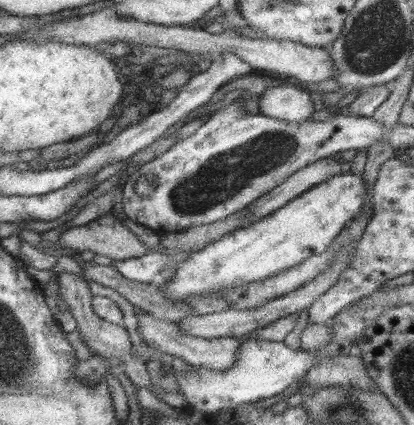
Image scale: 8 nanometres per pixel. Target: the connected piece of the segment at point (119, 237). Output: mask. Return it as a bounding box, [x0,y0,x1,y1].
[55,211,152,260]

